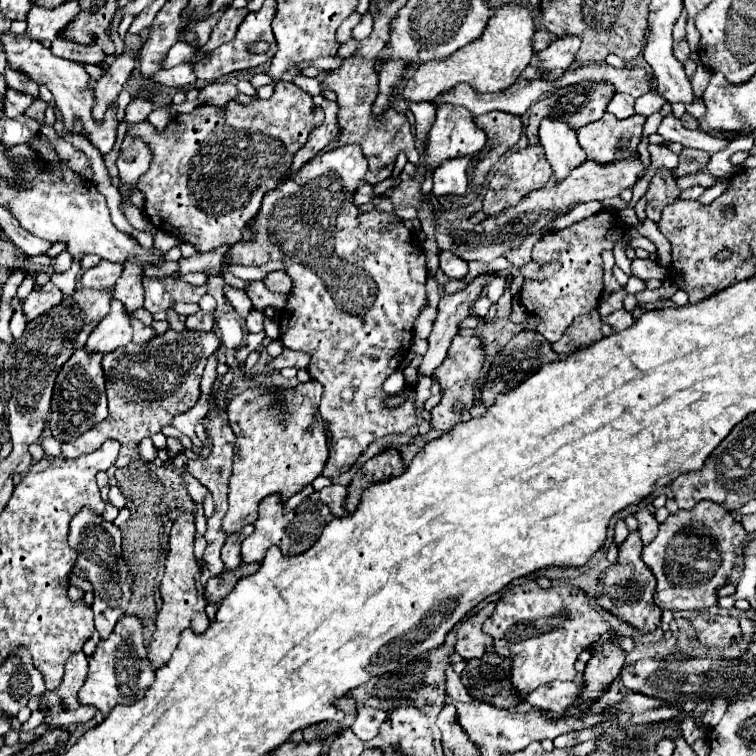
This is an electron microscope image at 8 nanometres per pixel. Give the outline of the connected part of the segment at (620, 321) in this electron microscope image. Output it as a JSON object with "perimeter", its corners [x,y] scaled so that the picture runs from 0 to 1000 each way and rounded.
{"perimeter":[[[815,410],[815,413],[810,413],[807,418],[802,418],[799,421],[799,426],[804,426],[804,429],[810,429],[810,434],[812,434],[812,439],[820,439],[820,437],[828,437],[828,434],[833,434],[836,429],[839,429],[839,421],[836,421],[836,413],[831,413],[831,410]]]}

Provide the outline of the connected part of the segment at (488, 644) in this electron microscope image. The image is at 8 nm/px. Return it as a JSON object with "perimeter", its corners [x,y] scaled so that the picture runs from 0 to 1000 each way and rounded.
{"perimeter":[[[648,796],[635,810],[630,810],[627,815],[622,815],[608,825],[603,862],[616,873],[635,870],[640,862],[646,862],[653,854],[653,844],[638,833],[638,825],[653,812],[653,807],[656,796]]]}

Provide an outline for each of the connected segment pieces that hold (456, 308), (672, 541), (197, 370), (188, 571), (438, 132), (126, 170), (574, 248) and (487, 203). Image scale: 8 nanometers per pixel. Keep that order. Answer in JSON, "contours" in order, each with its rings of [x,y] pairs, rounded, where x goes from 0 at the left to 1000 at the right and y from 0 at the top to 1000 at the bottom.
{"contours":[[[[651,360],[632,362],[624,373],[616,376],[614,384],[601,389],[587,389],[579,402],[579,421],[574,426],[574,434],[566,444],[566,466],[561,468],[561,476],[553,487],[556,495],[571,495],[577,484],[585,481],[593,455],[606,442],[606,429],[622,418],[622,410],[632,392],[638,389],[638,381],[643,381]]],[[[926,661],[913,675],[886,680],[873,693],[870,709],[849,728],[849,741],[870,767],[868,799],[881,807],[931,807],[944,802],[950,796],[947,780],[987,743],[984,728],[992,714],[995,706],[971,688],[966,675],[939,661]]],[[[222,437],[180,463],[151,463],[138,468],[135,487],[140,497],[146,548],[135,561],[127,561],[127,566],[111,571],[95,585],[87,585],[82,590],[82,603],[101,606],[106,601],[124,598],[143,579],[159,582],[161,590],[183,590],[188,579],[198,579],[212,571],[230,550],[249,545],[262,532],[272,476],[288,460],[291,447],[286,439]]],[[[241,677],[228,696],[225,704],[225,717],[222,717],[222,741],[220,741],[220,757],[212,772],[212,783],[214,783],[214,804],[209,810],[206,817],[206,836],[204,844],[198,847],[196,862],[201,862],[201,876],[206,878],[206,884],[212,884],[233,860],[235,844],[241,839],[241,833],[254,831],[257,836],[270,836],[278,825],[275,815],[272,815],[272,791],[262,775],[262,762],[265,762],[265,749],[259,743],[257,735],[257,706],[259,706],[259,693],[257,693],[259,683],[257,677]]],[[[601,138],[577,140],[577,161],[566,175],[566,185],[561,206],[563,222],[577,222],[593,209],[627,204],[643,190],[640,172],[630,167],[624,148]]],[[[167,175],[153,212],[153,220],[159,225],[156,251],[161,257],[164,270],[172,270],[172,257],[180,249],[183,235],[198,222],[198,214],[201,214],[198,193],[183,180],[175,180],[172,175]]],[[[796,278],[746,304],[720,310],[709,320],[704,331],[706,347],[743,349],[738,360],[733,360],[720,370],[693,370],[693,378],[688,386],[688,397],[693,407],[717,421],[717,429],[712,429],[712,437],[720,447],[725,447],[725,452],[735,452],[762,418],[780,413],[783,407],[791,405],[791,394],[796,389],[796,362],[799,362],[796,333],[812,328],[817,320],[825,320],[828,307],[831,307],[831,296],[815,280]]],[[[701,190],[680,204],[675,204],[664,220],[656,225],[653,235],[648,238],[646,249],[643,249],[643,259],[640,259],[640,280],[643,286],[651,286],[661,278],[667,278],[669,272],[685,270],[685,265],[690,265],[690,259],[696,259],[698,254],[722,246],[722,241],[730,233],[730,222],[725,217],[725,212],[720,209],[720,198],[714,196],[714,190]]]]}

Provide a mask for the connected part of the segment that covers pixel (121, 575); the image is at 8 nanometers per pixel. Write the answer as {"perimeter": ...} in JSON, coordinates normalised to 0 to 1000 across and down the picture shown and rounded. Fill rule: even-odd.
{"perimeter":[[[114,669],[93,690],[90,720],[103,733],[101,751],[106,751],[114,759],[114,767],[124,775],[122,810],[124,810],[127,833],[132,836],[132,844],[138,844],[148,836],[153,820],[164,815],[175,791],[177,759],[172,757],[169,746],[161,738],[161,704],[156,696],[151,696],[151,690],[138,688],[135,680],[127,680],[122,672]]]}

